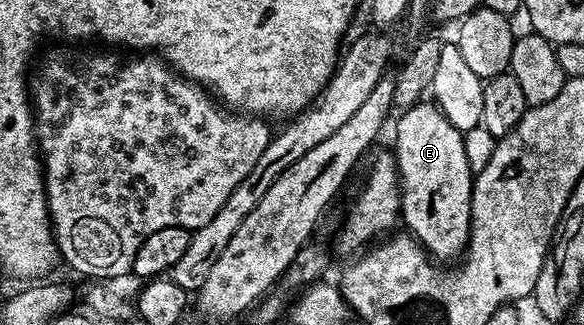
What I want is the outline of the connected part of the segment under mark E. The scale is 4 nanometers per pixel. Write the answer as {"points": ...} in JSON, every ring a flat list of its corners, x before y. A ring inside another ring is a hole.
{"points":[[423,100,417,106,404,111,397,122,397,177,401,184,401,212,404,229,420,242,430,258,441,264,449,264,464,255,469,244,471,200,475,171,467,164,467,152,463,152,464,133,443,116,443,112,432,101]]}

